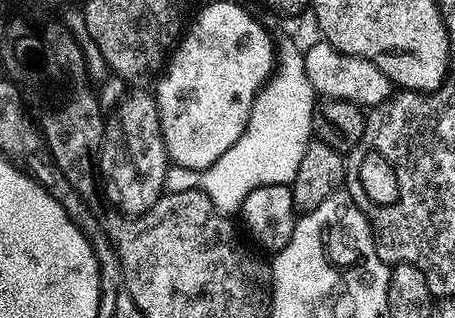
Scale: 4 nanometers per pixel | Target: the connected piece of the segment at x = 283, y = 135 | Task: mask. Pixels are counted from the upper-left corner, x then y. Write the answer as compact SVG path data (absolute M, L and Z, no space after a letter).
M277 42L276 64L254 99L240 139L236 139L236 143L232 143L232 147L228 147L228 151L206 169L167 168L166 193L202 189L222 213L234 215L243 208L251 190L258 186L289 186L293 183L300 159L304 159L304 151L312 143L310 128L316 104L316 94L308 83L302 55L303 50L300 45L298 49L296 42Z

